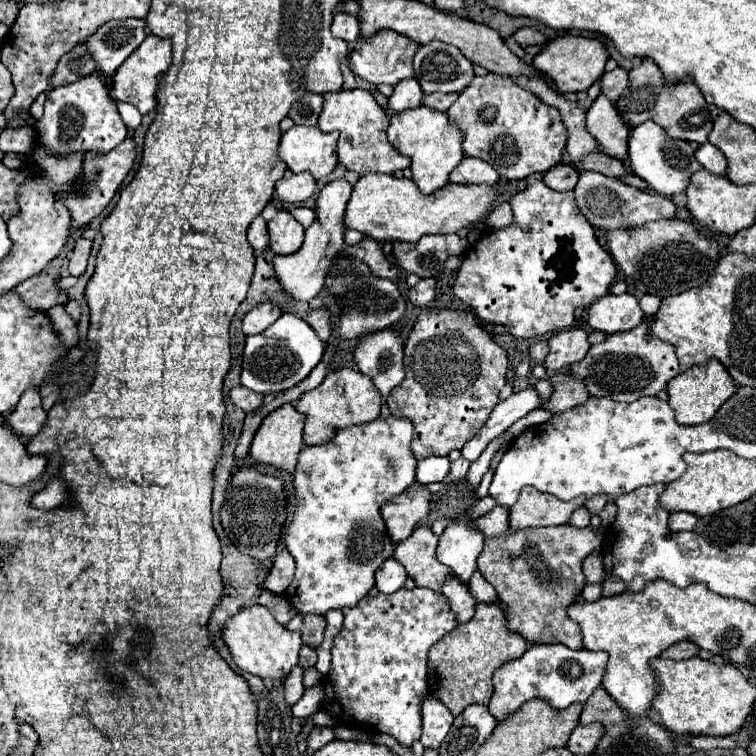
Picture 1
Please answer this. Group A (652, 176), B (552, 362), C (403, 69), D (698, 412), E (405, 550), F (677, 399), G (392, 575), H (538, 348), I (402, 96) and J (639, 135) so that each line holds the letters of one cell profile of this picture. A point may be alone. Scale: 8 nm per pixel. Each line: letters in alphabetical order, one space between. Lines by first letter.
A J
B
C
D F
E
G
H
I

